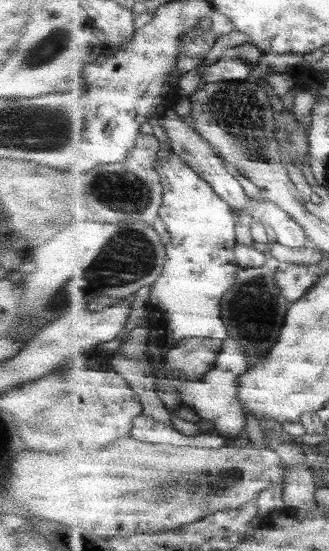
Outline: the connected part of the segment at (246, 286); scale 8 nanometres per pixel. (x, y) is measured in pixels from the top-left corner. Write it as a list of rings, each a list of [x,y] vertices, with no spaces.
[[[271,257],[261,267],[241,269],[235,277],[235,282],[221,299],[223,321],[228,324],[229,333],[237,341],[241,341],[250,363],[269,355],[273,345],[280,340],[280,333],[284,329],[288,310],[292,307],[289,301],[281,295],[281,290],[275,282],[277,269],[280,267],[281,264],[275,260],[275,257]]]

